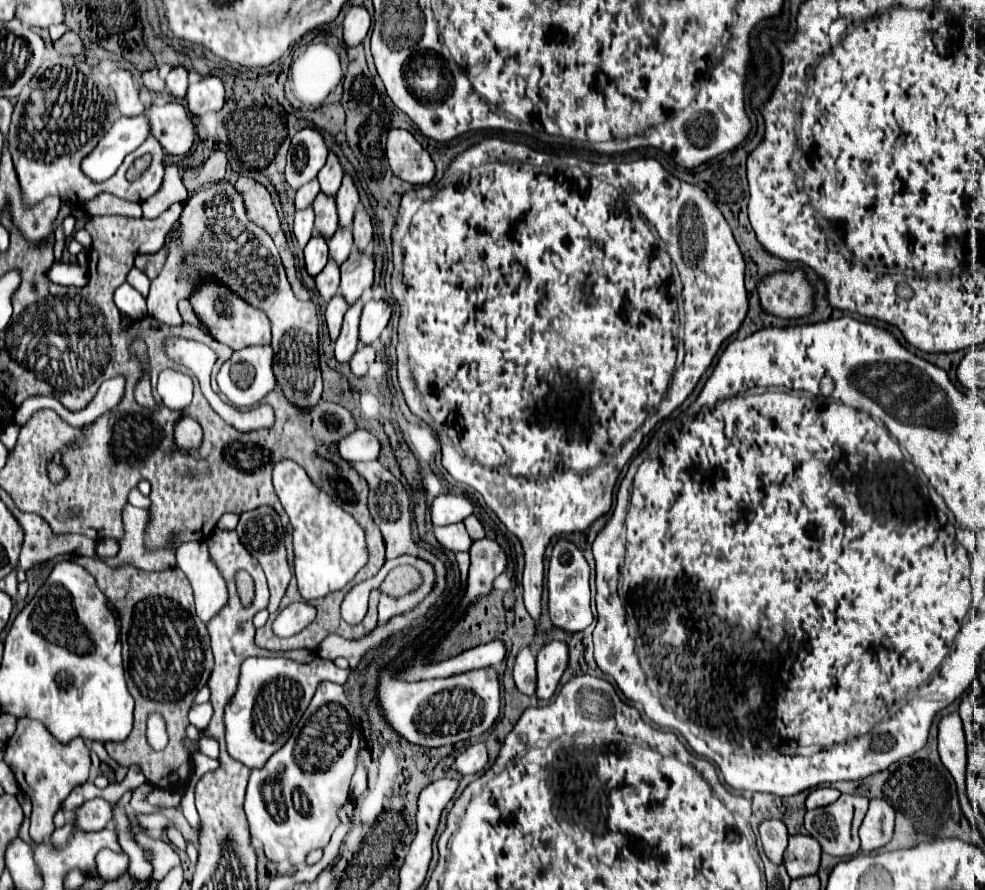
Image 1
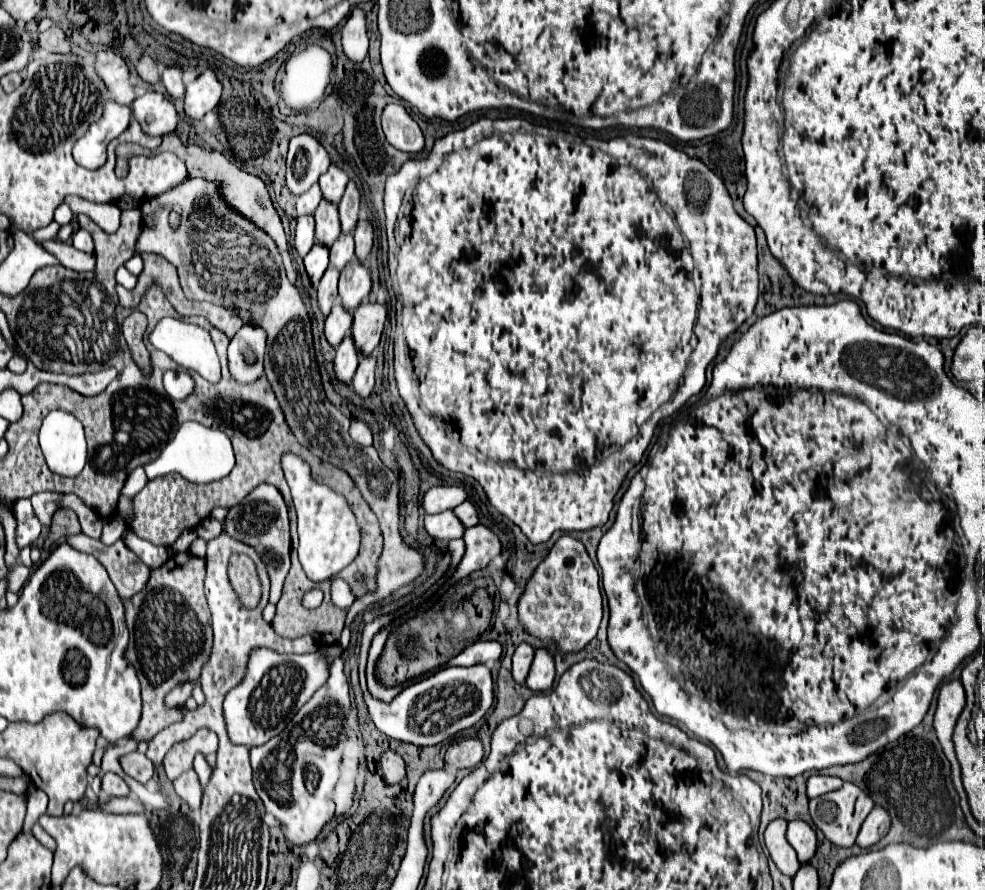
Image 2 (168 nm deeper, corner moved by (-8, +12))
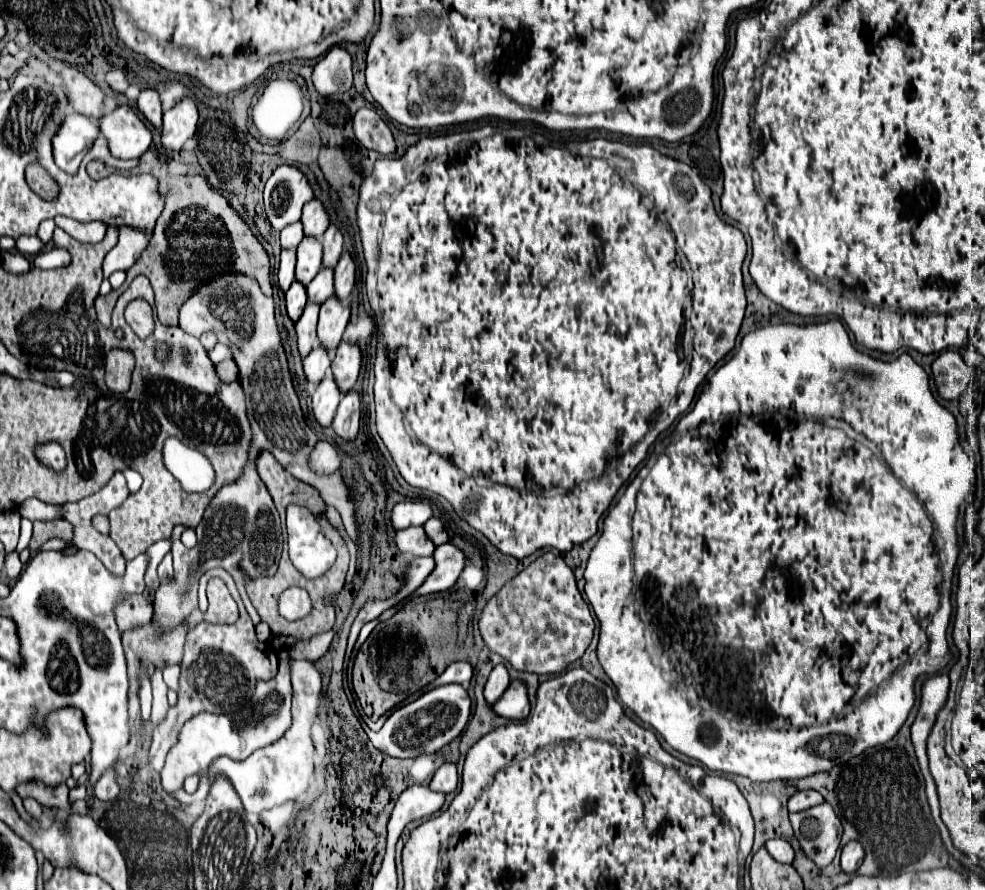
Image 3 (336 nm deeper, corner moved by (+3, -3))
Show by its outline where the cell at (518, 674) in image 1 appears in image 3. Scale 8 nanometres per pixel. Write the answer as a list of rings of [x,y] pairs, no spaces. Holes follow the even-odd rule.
[[[496,665],[492,669],[492,673],[488,675],[486,685],[484,685],[484,699],[486,699],[486,703],[488,705],[496,703],[502,697],[502,693],[506,691],[508,683],[510,683],[510,677],[508,677],[506,667],[504,665]]]

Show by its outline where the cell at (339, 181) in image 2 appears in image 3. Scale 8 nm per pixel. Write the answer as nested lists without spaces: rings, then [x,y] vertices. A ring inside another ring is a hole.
[[[312,199],[304,205],[302,211],[302,225],[304,225],[304,237],[314,237],[320,239],[324,235],[324,231],[328,229],[328,215],[326,209],[320,201]]]

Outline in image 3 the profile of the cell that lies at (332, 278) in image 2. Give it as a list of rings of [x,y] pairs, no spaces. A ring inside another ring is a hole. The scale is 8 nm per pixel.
[[[308,303],[302,317],[296,323],[296,335],[298,335],[298,351],[300,357],[304,359],[312,347],[316,345],[316,319],[318,319],[318,309],[320,305]]]

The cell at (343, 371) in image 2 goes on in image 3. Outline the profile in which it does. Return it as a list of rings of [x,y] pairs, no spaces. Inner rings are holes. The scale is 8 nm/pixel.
[[[328,375],[324,379],[324,383],[320,383],[312,395],[312,413],[318,421],[320,427],[330,427],[332,419],[336,415],[336,407],[340,403],[340,391],[332,379],[332,375]]]

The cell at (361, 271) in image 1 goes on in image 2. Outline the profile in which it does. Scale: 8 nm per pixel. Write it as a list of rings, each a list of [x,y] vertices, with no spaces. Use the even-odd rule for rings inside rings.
[[[351,260],[343,270],[339,278],[339,296],[347,310],[355,310],[365,296],[371,292],[371,270],[359,260]]]

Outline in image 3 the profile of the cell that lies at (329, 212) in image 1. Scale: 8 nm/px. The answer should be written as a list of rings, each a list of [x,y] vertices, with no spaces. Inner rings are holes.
[[[302,239],[298,245],[298,261],[296,261],[296,281],[308,285],[322,267],[322,243],[316,239]]]

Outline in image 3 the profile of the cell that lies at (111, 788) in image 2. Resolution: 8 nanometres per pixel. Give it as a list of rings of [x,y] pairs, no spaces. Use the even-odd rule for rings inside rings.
[[[104,773],[96,785],[94,785],[94,793],[98,799],[102,801],[114,801],[120,793],[120,785],[118,785],[118,775],[114,773]]]

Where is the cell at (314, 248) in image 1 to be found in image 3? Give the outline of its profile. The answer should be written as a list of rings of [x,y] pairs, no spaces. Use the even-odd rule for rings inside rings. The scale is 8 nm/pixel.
[[[298,281],[292,283],[292,287],[286,291],[286,311],[288,311],[288,317],[296,323],[302,315],[306,307],[306,287],[300,285]]]

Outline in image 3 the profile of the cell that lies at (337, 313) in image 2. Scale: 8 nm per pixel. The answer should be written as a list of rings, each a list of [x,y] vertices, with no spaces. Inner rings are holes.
[[[316,347],[310,351],[310,355],[302,361],[304,365],[304,375],[306,375],[306,381],[310,387],[316,387],[328,373],[330,369],[330,361],[332,361],[332,355],[328,351],[324,351],[324,347]]]

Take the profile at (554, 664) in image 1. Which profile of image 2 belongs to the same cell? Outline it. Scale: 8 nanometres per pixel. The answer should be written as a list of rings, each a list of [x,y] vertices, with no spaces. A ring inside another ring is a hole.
[[[539,648],[535,652],[535,660],[531,672],[527,676],[527,686],[537,692],[547,692],[553,688],[555,682],[555,660],[549,648]]]

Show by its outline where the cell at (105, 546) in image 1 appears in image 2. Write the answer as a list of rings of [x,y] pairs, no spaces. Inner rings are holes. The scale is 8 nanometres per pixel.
[[[125,530],[123,532],[123,538],[121,538],[149,568],[157,568],[161,566],[163,562],[167,562],[169,558],[169,548],[161,548],[161,546],[153,546],[145,540],[141,540],[139,536],[135,536],[131,530]]]

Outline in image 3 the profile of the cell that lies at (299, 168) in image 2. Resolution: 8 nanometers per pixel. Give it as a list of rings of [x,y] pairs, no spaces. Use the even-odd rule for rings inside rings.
[[[280,165],[264,187],[264,213],[272,229],[282,231],[296,223],[302,215],[304,203],[312,199],[308,179],[290,165]]]

